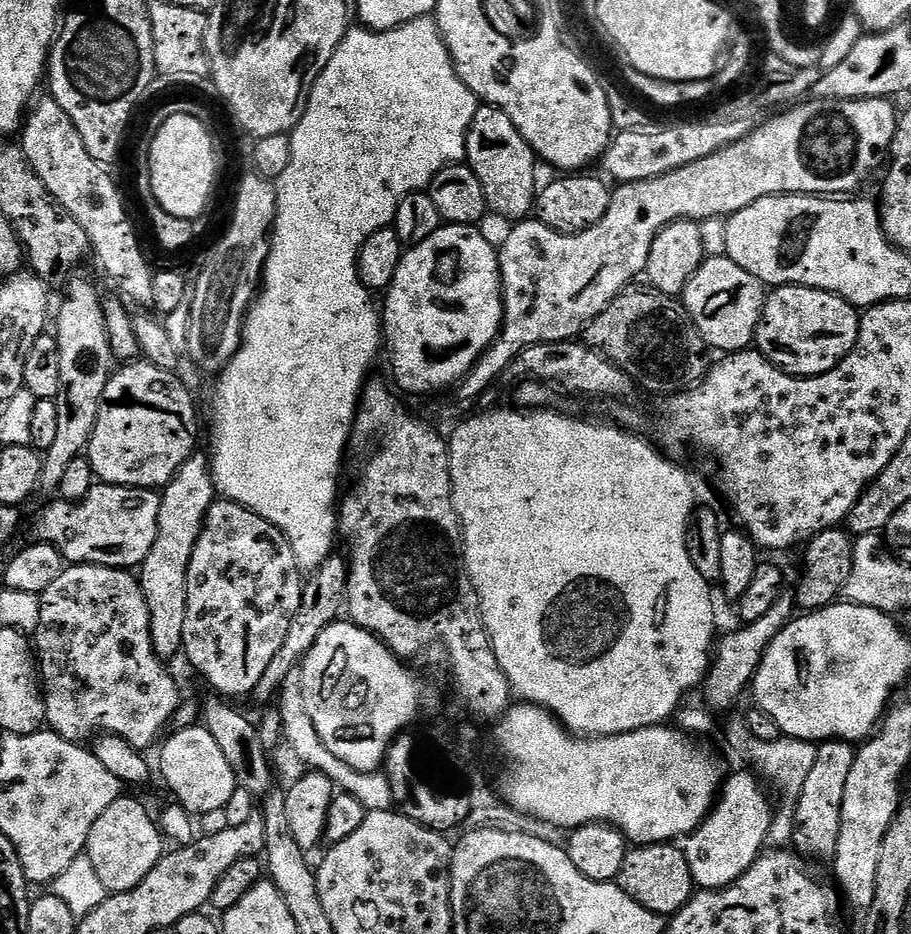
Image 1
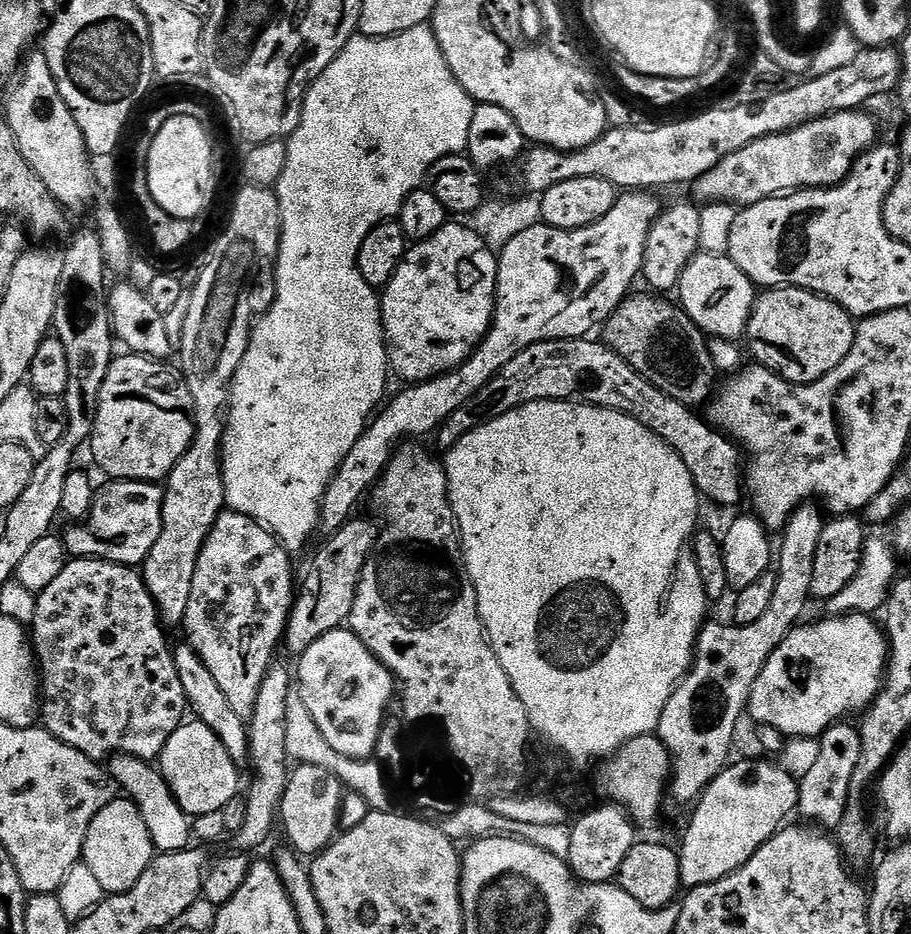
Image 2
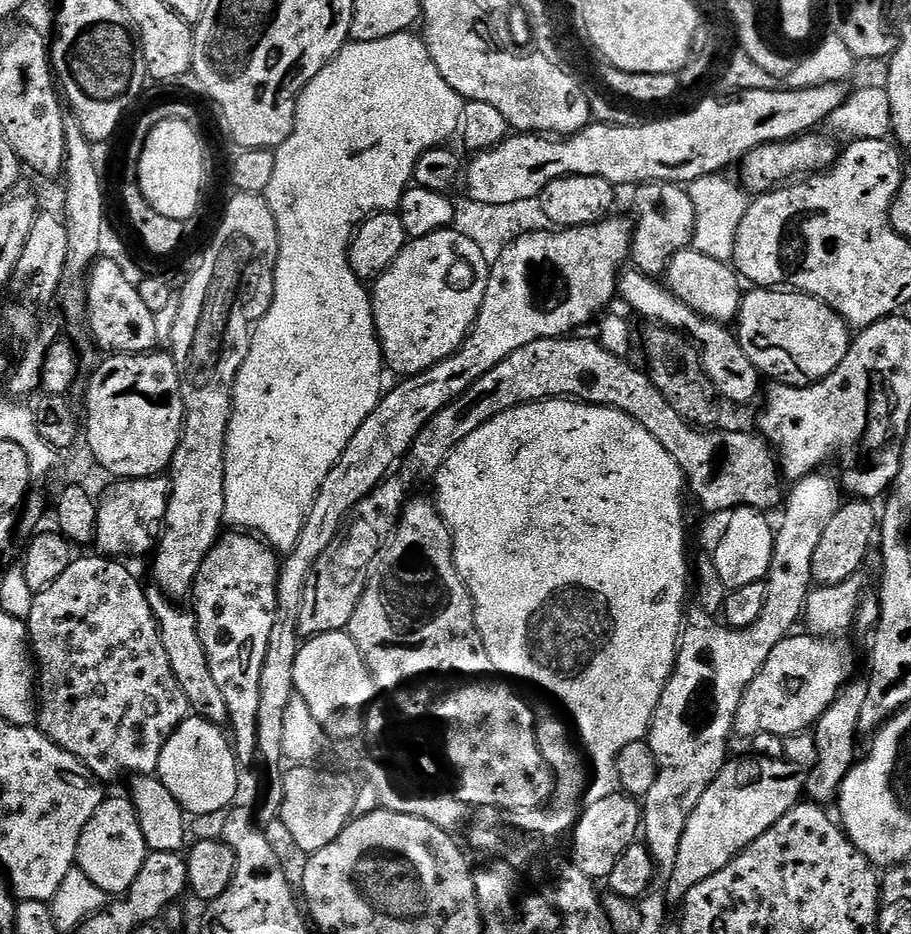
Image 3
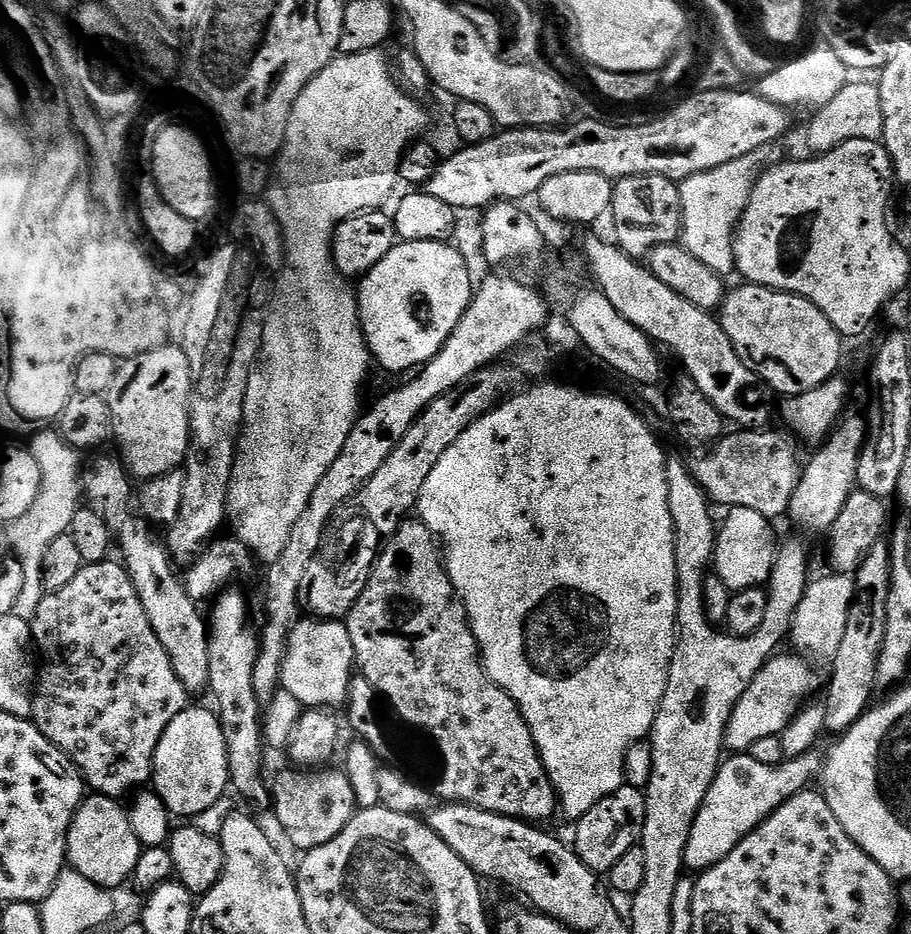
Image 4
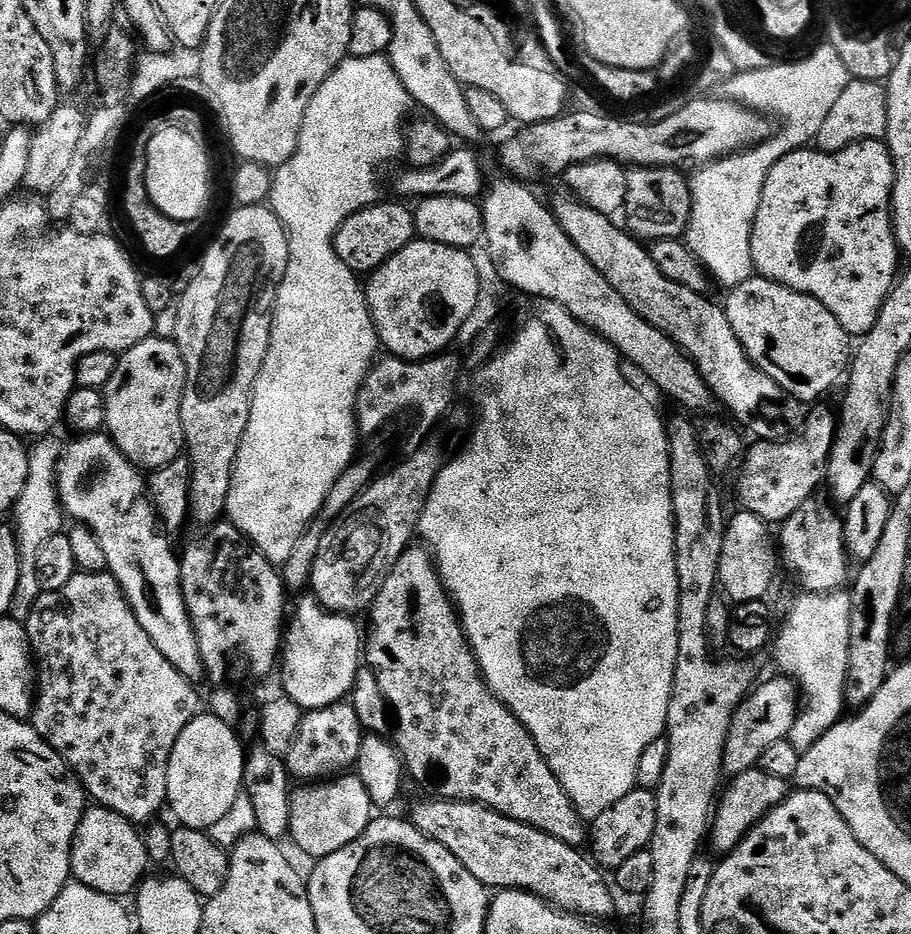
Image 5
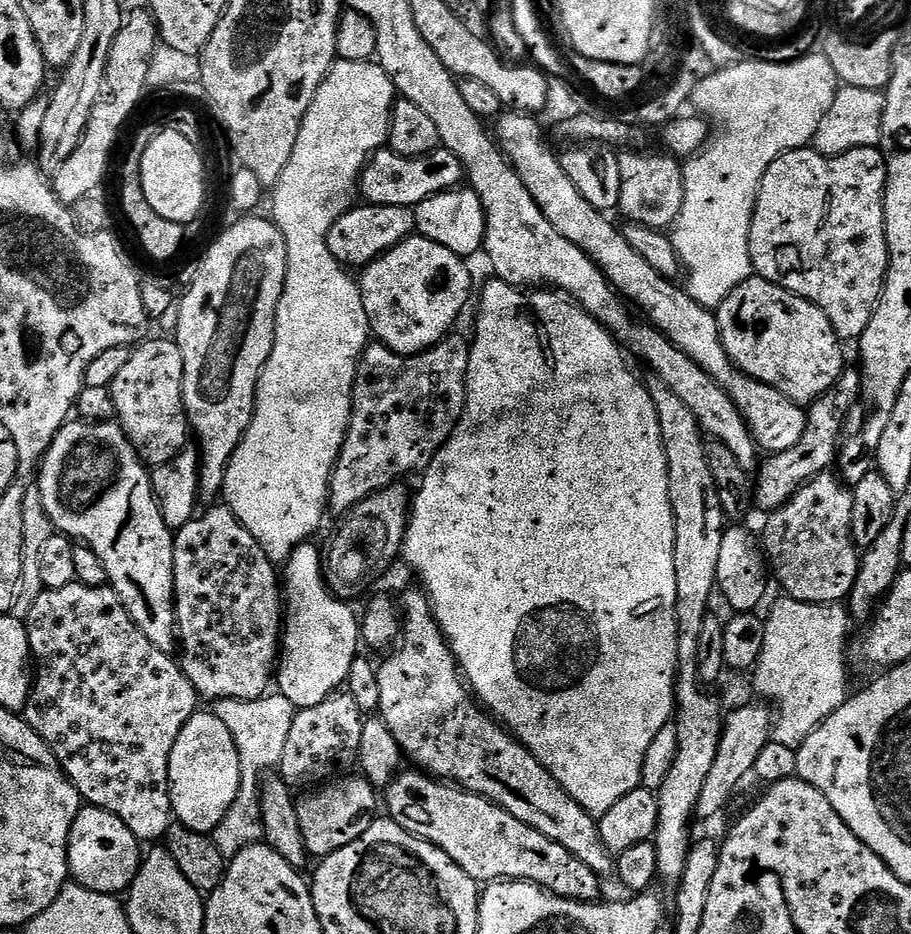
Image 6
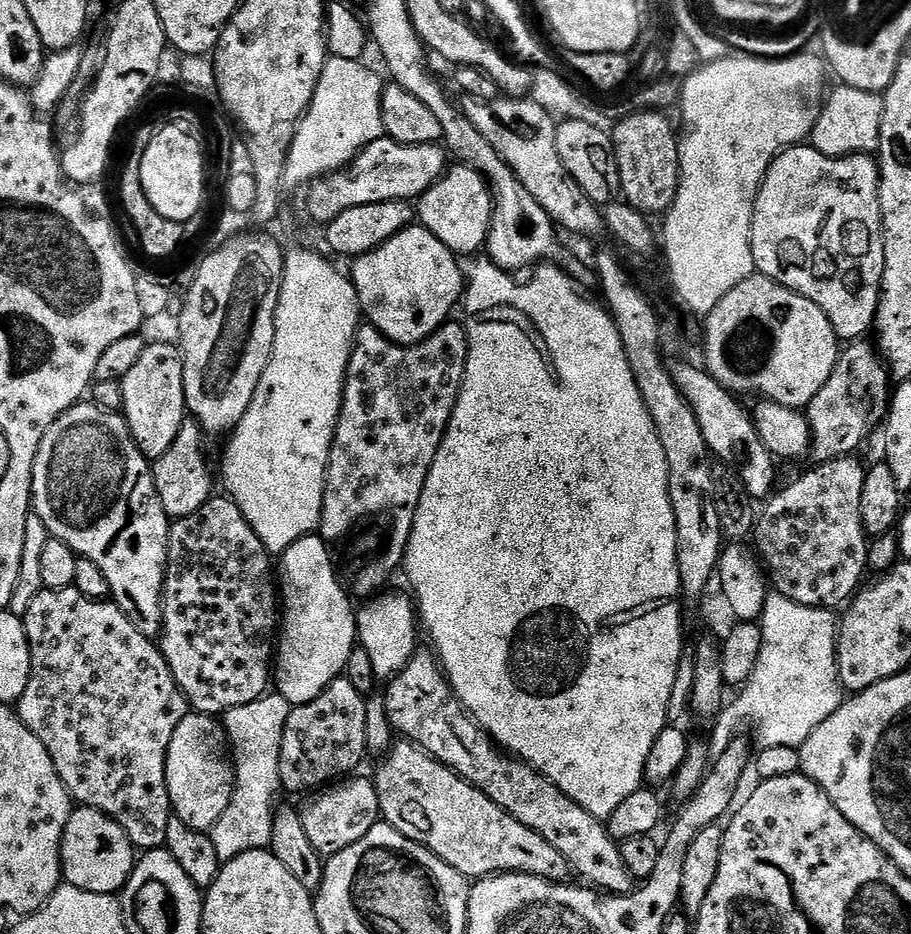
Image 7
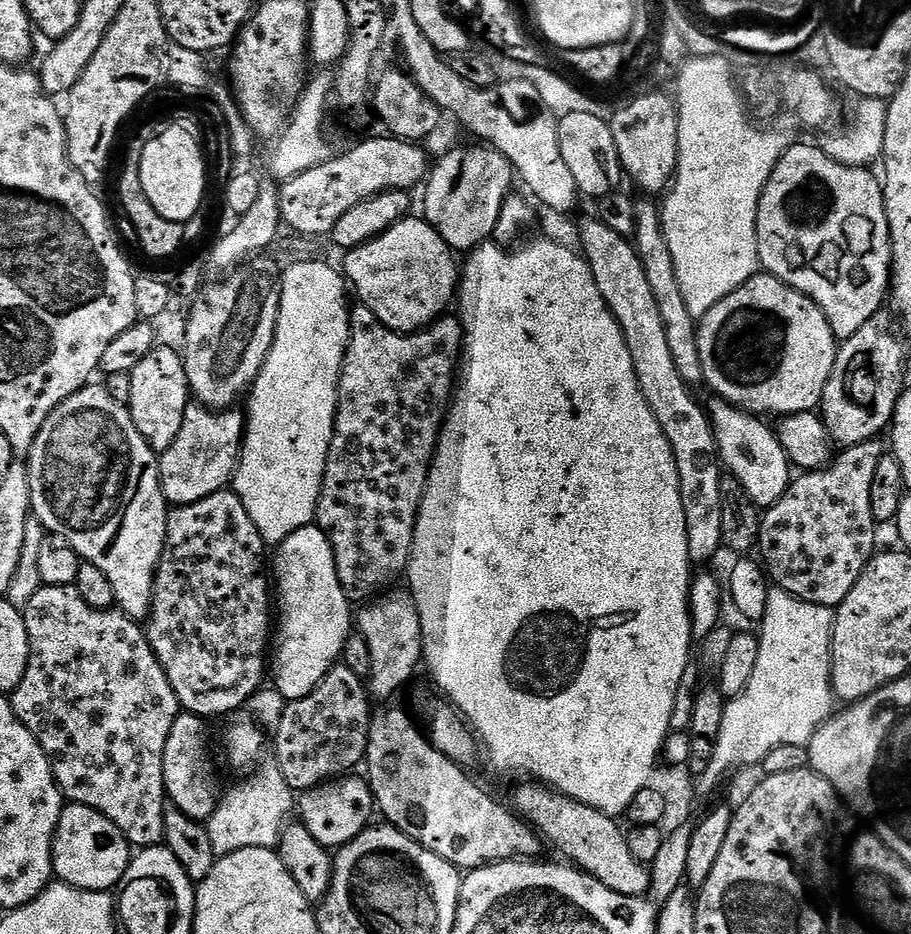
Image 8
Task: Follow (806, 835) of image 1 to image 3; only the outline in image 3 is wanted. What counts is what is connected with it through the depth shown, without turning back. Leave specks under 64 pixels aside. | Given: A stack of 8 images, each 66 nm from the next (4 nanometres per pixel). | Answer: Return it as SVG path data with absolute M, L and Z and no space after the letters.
M849 682L845 684L840 697L824 712L820 721L814 726L816 732L816 765L812 773L806 776L806 792L815 803L828 806L839 797L840 787L844 784L853 767L858 763L856 756L856 735L862 732L860 719L862 718L862 706L865 705L868 685L861 682Z

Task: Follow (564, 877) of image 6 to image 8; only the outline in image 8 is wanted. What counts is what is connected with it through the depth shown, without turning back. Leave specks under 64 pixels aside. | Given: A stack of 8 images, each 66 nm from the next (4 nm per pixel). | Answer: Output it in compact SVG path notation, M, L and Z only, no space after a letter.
M392 707L373 711L368 731L366 779L372 787L372 796L376 800L379 815L384 815L388 819L385 821L391 827L461 870L481 868L487 864L496 864L500 860L539 857L541 837L525 824L511 807L503 808L490 793L483 792L464 773L467 771L461 765L446 758L446 754L434 747L427 735L421 729L420 732L416 729L415 719L412 721L402 709Z

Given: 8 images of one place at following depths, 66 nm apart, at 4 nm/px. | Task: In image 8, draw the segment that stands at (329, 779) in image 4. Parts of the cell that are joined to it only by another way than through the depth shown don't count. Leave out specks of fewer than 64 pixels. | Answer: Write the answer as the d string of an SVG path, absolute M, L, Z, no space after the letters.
M345 774L335 780L328 780L298 796L298 820L314 834L314 838L329 850L339 850L358 838L373 823L372 812L377 811L372 787L360 774Z

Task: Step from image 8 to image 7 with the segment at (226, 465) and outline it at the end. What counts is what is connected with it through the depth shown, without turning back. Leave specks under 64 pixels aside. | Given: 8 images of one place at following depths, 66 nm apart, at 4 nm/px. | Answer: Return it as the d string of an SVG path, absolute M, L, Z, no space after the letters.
M185 419L178 430L178 438L174 438L174 446L166 450L152 464L154 486L158 490L158 498L172 520L180 520L183 516L194 514L202 505L211 500L214 495L212 489L212 468L208 465L208 456L204 453L205 433L195 419Z

